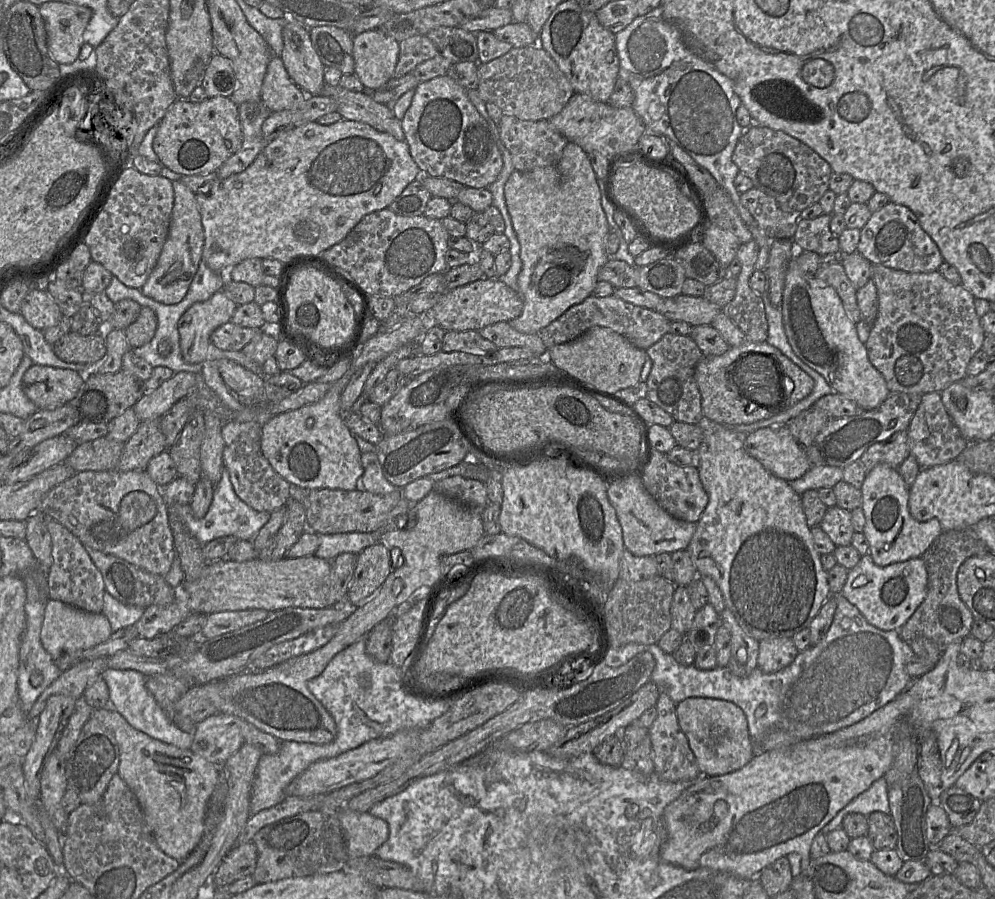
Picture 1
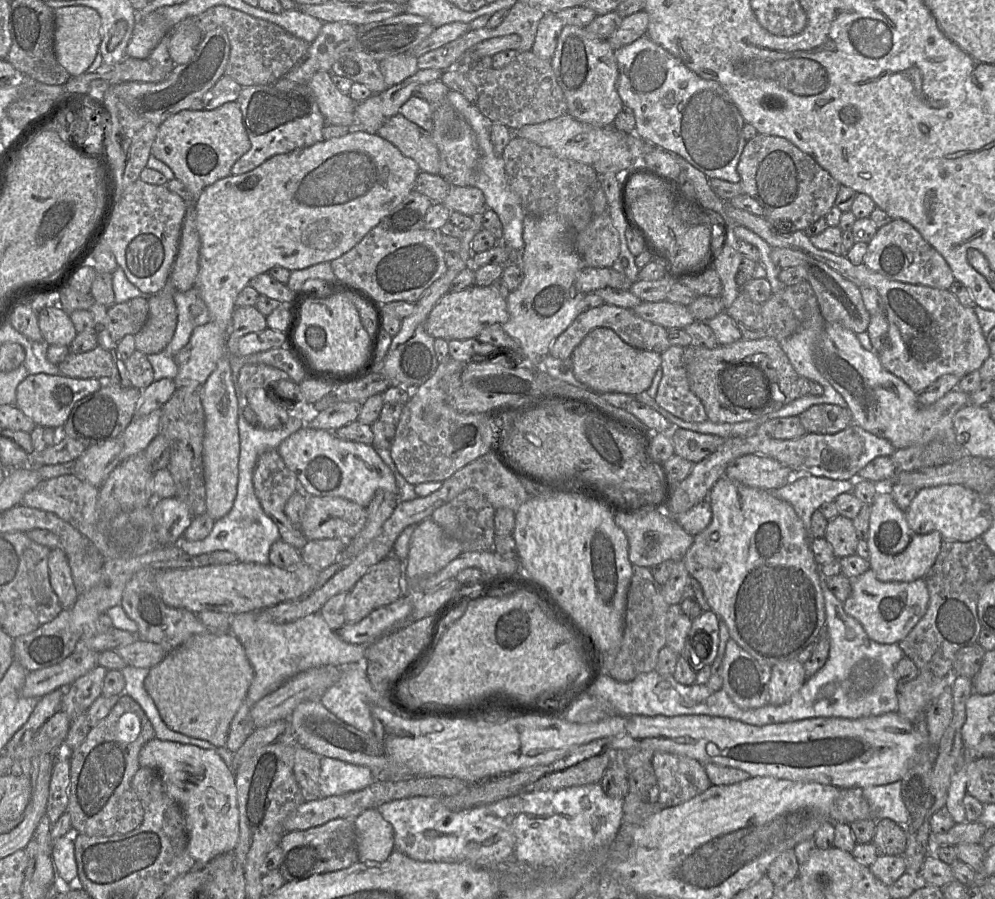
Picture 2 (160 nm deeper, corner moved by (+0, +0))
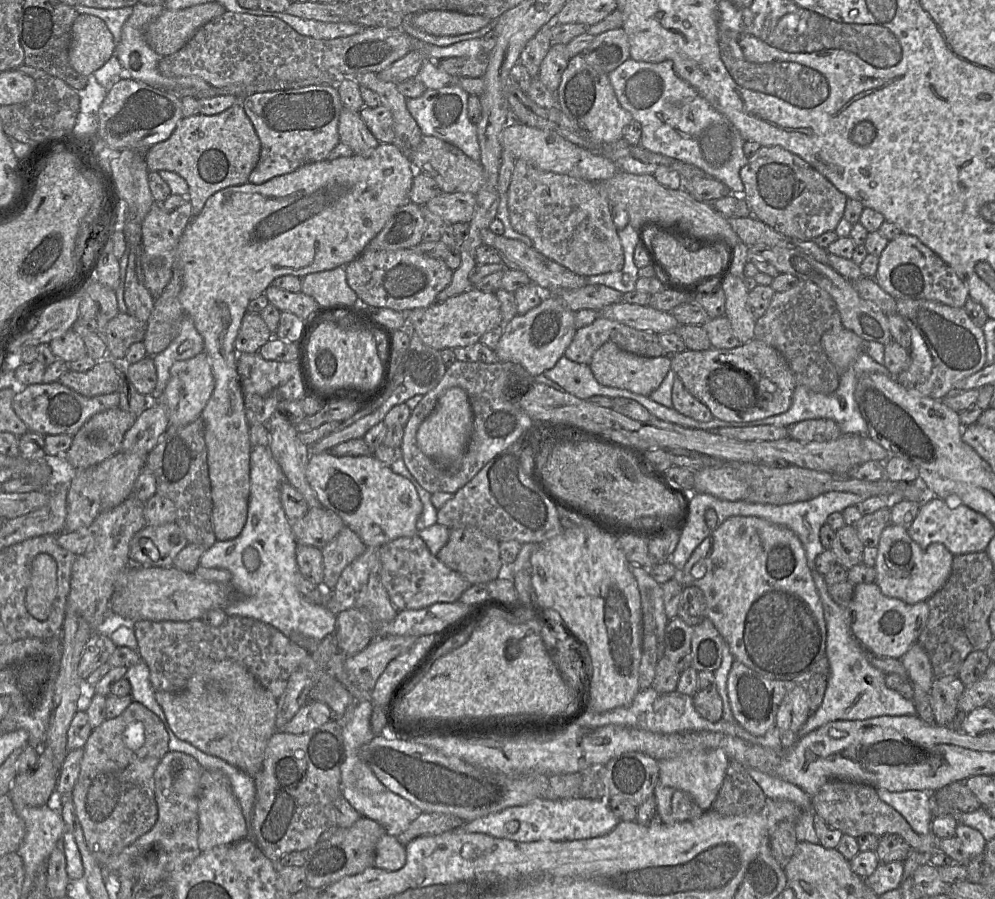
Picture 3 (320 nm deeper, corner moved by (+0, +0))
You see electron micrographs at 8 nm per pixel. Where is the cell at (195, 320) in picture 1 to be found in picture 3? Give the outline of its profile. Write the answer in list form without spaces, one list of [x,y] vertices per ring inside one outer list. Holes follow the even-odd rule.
[[[202,351],[193,358],[173,363],[167,386],[156,401],[166,408],[169,425],[185,426],[201,417],[214,387],[215,378],[212,366],[207,354]]]

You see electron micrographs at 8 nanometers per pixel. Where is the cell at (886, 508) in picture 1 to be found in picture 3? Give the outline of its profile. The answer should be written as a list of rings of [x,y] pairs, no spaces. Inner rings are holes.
[[[889,523],[881,533],[877,549],[875,583],[889,598],[896,598],[907,604],[927,601],[945,585],[950,576],[953,554],[941,543],[921,548],[902,526]]]

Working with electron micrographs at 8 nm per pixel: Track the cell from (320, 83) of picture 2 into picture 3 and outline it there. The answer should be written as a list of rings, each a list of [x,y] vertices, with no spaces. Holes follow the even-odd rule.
[[[344,107],[339,117],[338,133],[340,142],[348,145],[354,154],[363,157],[370,156],[380,144],[367,128],[359,112]]]

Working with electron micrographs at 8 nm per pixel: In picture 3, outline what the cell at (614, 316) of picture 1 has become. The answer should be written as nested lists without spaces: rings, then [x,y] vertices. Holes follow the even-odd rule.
[[[598,316],[593,323],[575,331],[573,339],[564,352],[568,359],[589,365],[595,351],[607,341],[614,342],[620,349],[644,357],[668,355],[659,342],[659,335],[653,332],[637,330],[620,322]]]

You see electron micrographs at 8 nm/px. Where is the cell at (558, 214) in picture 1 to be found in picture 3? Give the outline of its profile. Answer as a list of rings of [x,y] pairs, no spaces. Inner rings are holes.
[[[548,297],[524,315],[516,315],[504,327],[495,349],[499,362],[521,365],[536,377],[555,366],[575,334],[574,313],[559,298]]]

